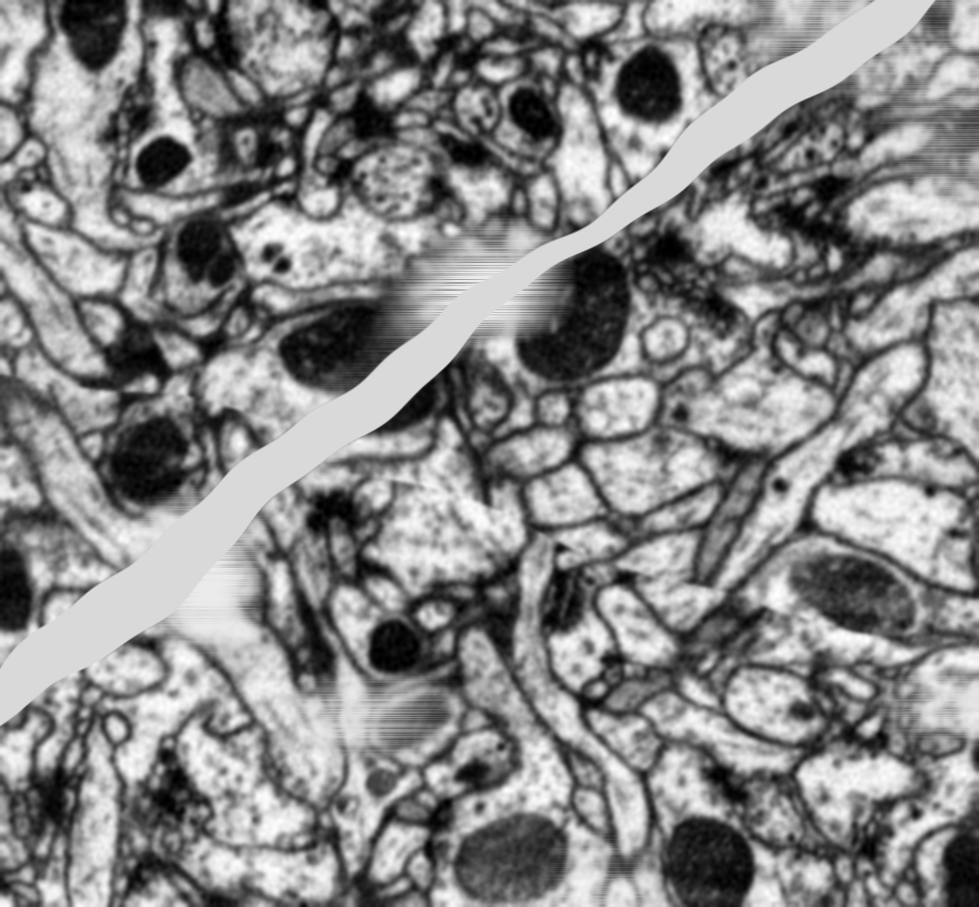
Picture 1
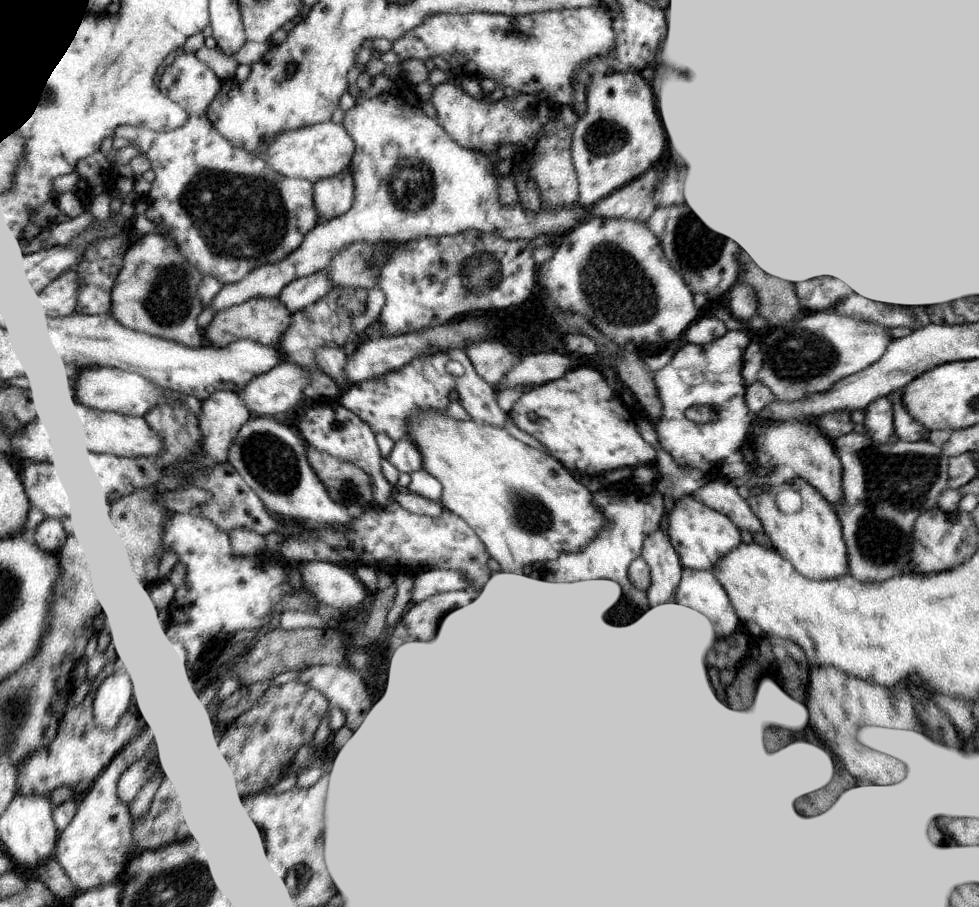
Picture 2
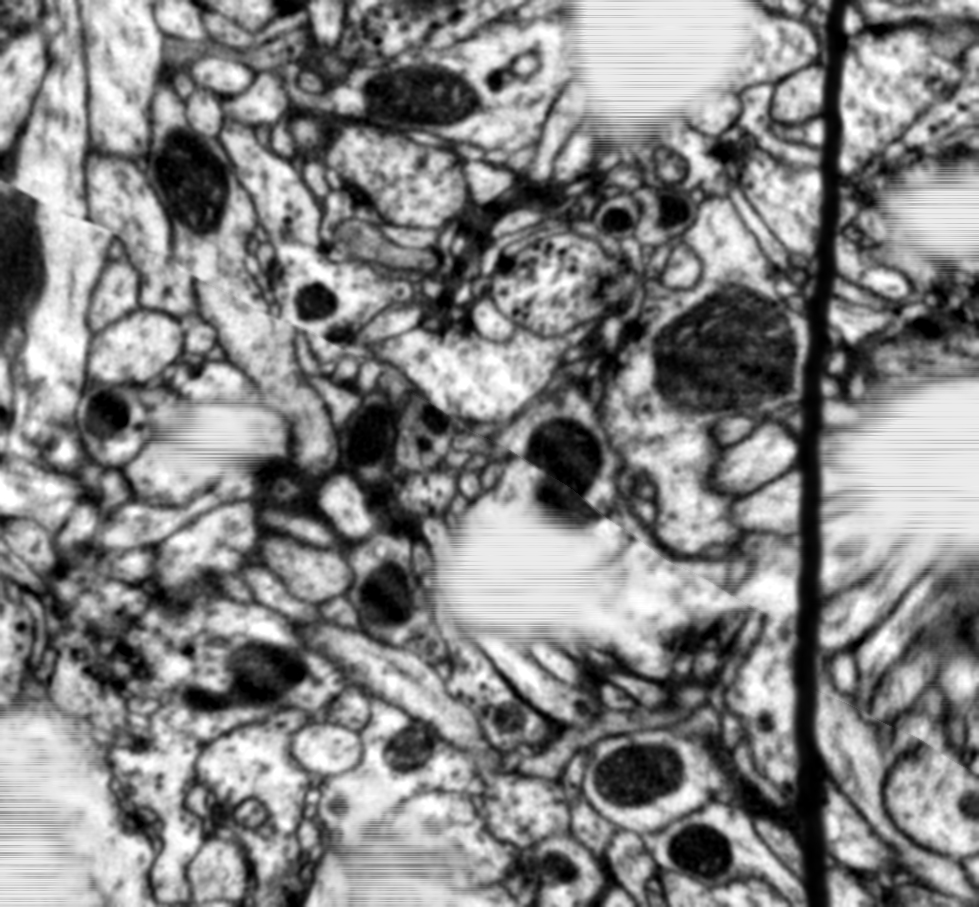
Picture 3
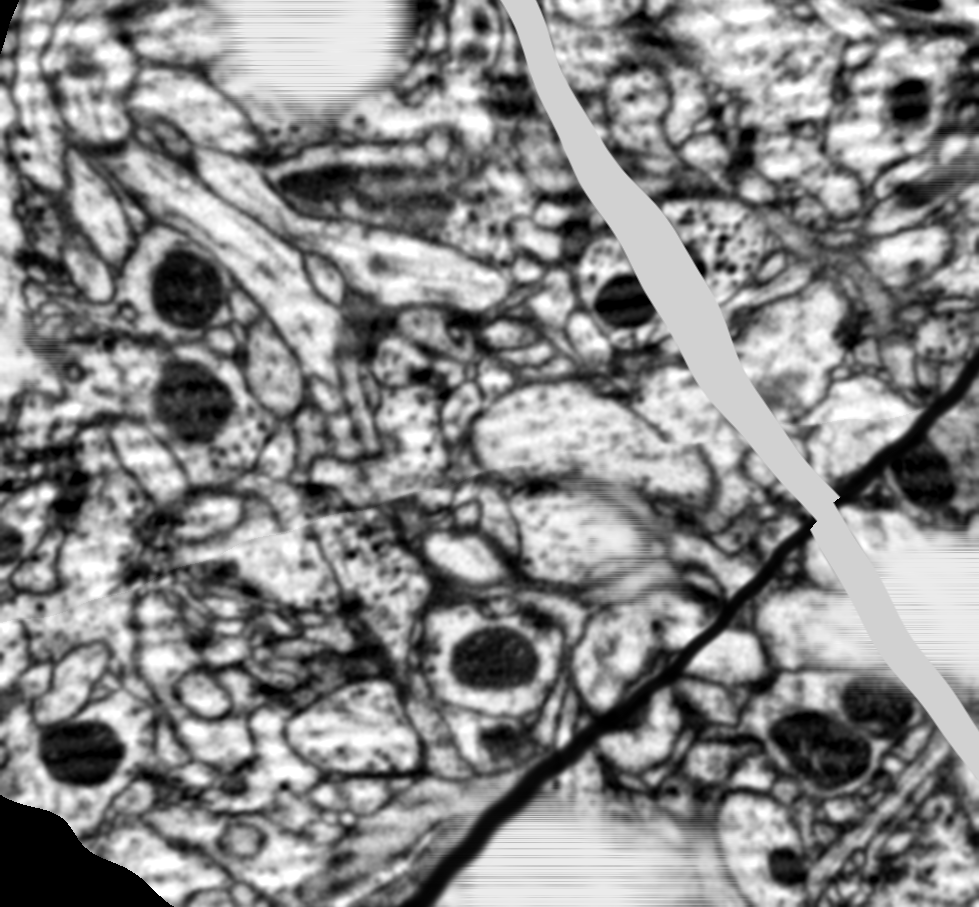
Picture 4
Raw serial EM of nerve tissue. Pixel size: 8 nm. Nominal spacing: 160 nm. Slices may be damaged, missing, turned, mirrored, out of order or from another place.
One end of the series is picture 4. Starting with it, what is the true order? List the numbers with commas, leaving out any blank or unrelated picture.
4, 2, 3, 1

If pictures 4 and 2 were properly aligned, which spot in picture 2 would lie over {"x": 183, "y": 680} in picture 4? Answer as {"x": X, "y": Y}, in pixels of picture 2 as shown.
{"x": 488, "y": 30}

